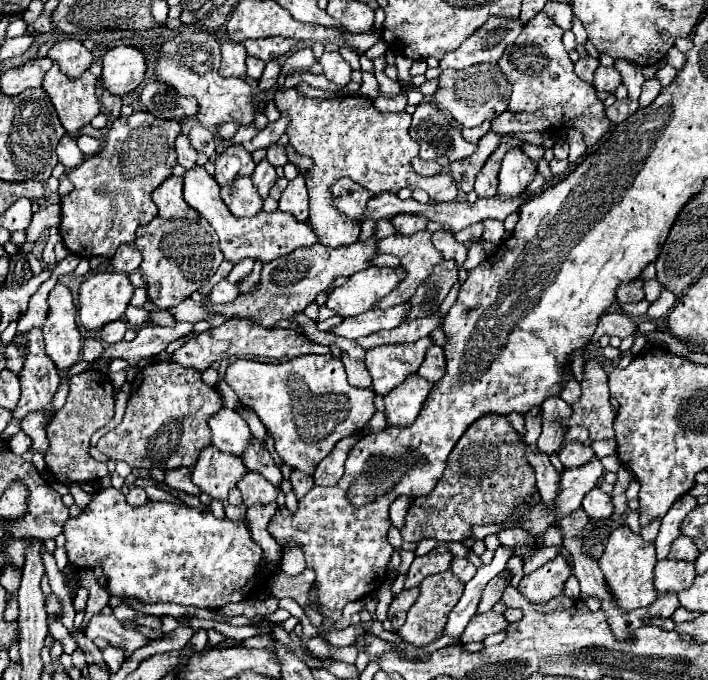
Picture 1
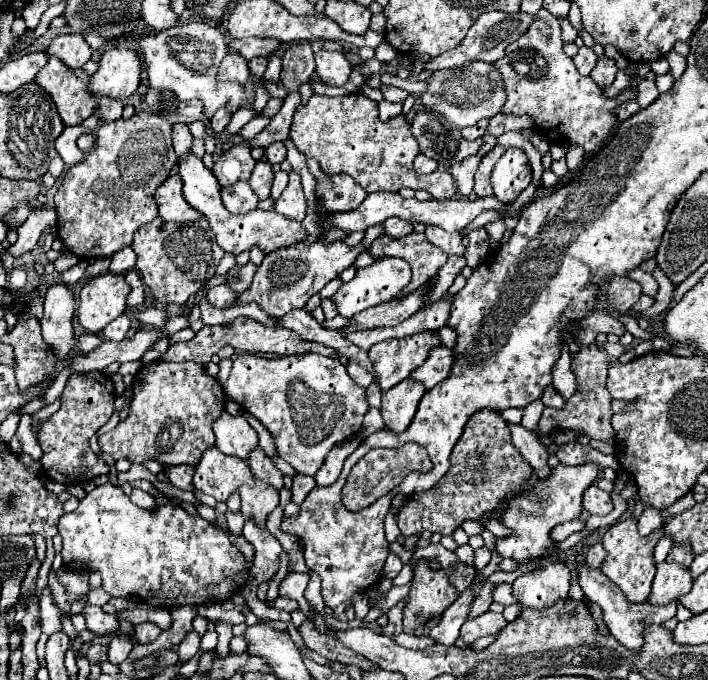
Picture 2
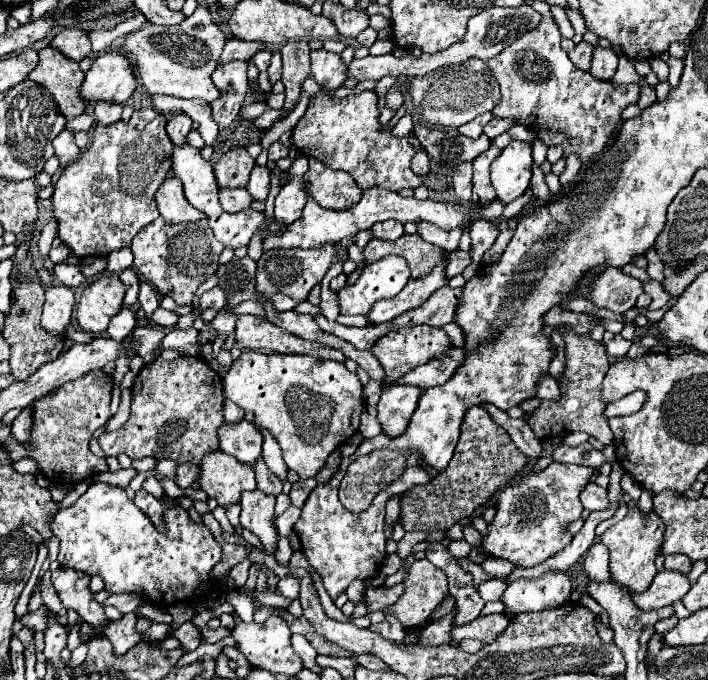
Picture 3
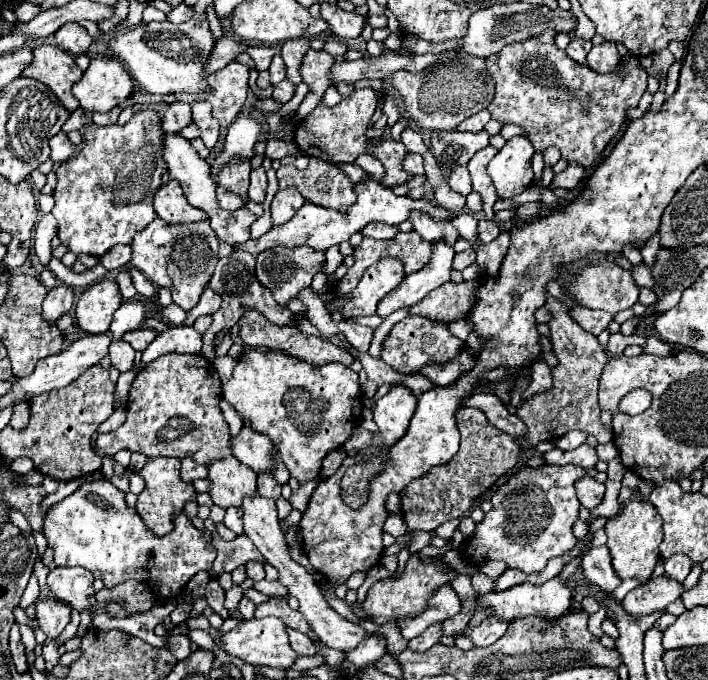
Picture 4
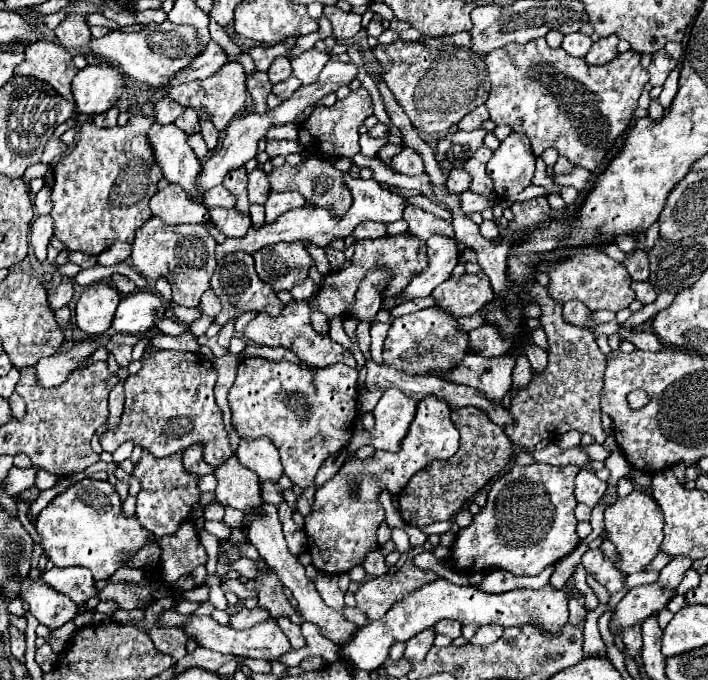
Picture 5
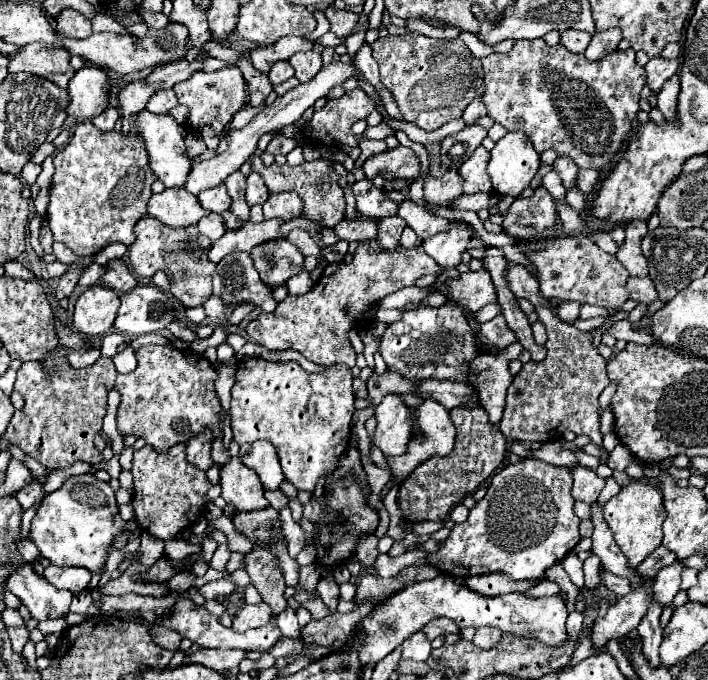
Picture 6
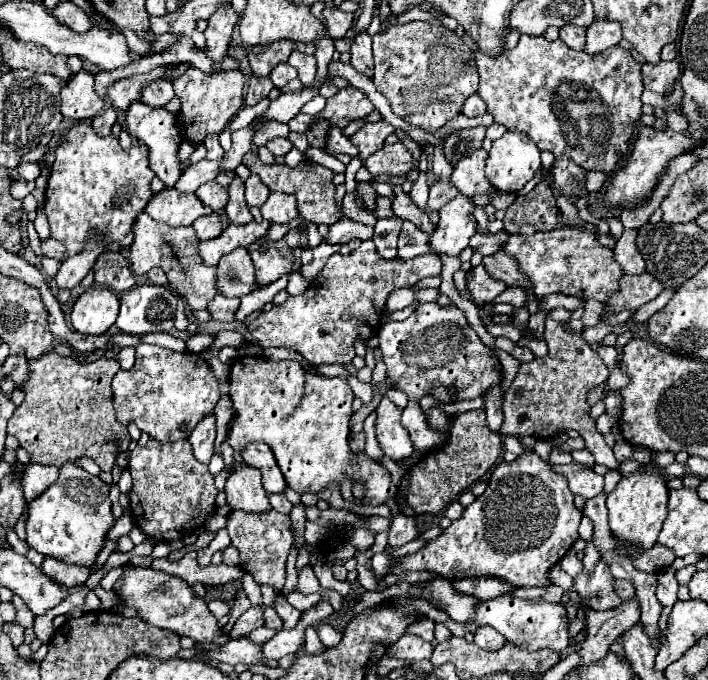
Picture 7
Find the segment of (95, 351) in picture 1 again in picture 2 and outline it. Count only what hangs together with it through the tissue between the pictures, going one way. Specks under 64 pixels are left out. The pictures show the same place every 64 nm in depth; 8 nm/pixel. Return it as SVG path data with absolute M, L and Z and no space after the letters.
M80 334L78 340L76 340L76 348L88 352L88 350L94 350L100 344L100 336L96 334Z

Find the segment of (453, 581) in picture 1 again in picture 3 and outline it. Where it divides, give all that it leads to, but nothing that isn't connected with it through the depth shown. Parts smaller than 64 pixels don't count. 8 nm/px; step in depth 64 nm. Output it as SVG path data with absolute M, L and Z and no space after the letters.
M426 558L424 560L414 560L410 564L408 576L404 580L404 594L388 608L384 608L384 616L398 618L404 628L414 628L420 626L428 618L428 606L436 606L442 602L442 596L446 596L446 574L430 564Z

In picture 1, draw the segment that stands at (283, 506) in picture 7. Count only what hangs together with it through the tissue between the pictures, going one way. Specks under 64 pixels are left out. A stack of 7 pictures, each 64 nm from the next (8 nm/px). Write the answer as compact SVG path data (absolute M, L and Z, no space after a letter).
M252 440L250 446L244 450L242 454L242 460L244 460L244 466L248 470L254 470L258 474L262 474L270 484L274 486L280 486L282 482L282 472L280 468L274 464L270 452L266 450L264 444L260 444L258 440Z

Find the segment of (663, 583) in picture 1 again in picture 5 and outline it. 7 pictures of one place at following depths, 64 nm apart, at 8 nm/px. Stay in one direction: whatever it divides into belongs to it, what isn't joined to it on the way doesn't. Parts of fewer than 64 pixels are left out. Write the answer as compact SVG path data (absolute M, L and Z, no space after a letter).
M648 584L648 586L638 586L632 588L616 606L616 612L612 612L610 618L610 630L622 630L628 626L636 626L642 622L646 616L652 612L660 612L668 600L672 598L672 592L658 586L658 584Z

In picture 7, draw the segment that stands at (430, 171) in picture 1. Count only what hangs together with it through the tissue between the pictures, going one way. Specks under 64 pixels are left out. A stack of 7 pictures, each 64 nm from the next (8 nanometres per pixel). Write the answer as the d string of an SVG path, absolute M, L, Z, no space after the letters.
M396 142L392 146L384 146L378 152L374 152L364 166L372 174L386 174L386 176L400 176L402 172L412 170L412 156L406 150L402 142Z

